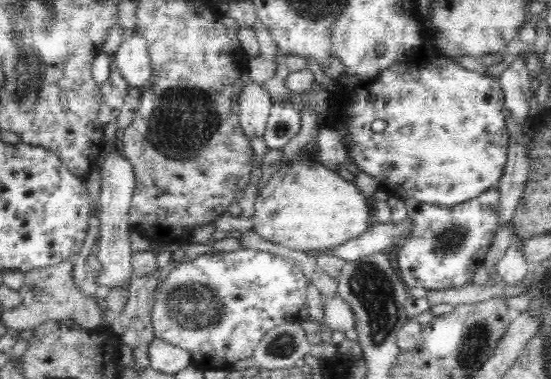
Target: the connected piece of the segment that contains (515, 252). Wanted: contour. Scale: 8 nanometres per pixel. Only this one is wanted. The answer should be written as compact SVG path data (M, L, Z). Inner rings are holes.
M514 237L512 245L494 268L508 287L519 286L520 281L524 279L531 268L522 254L524 243L526 243L524 240Z

